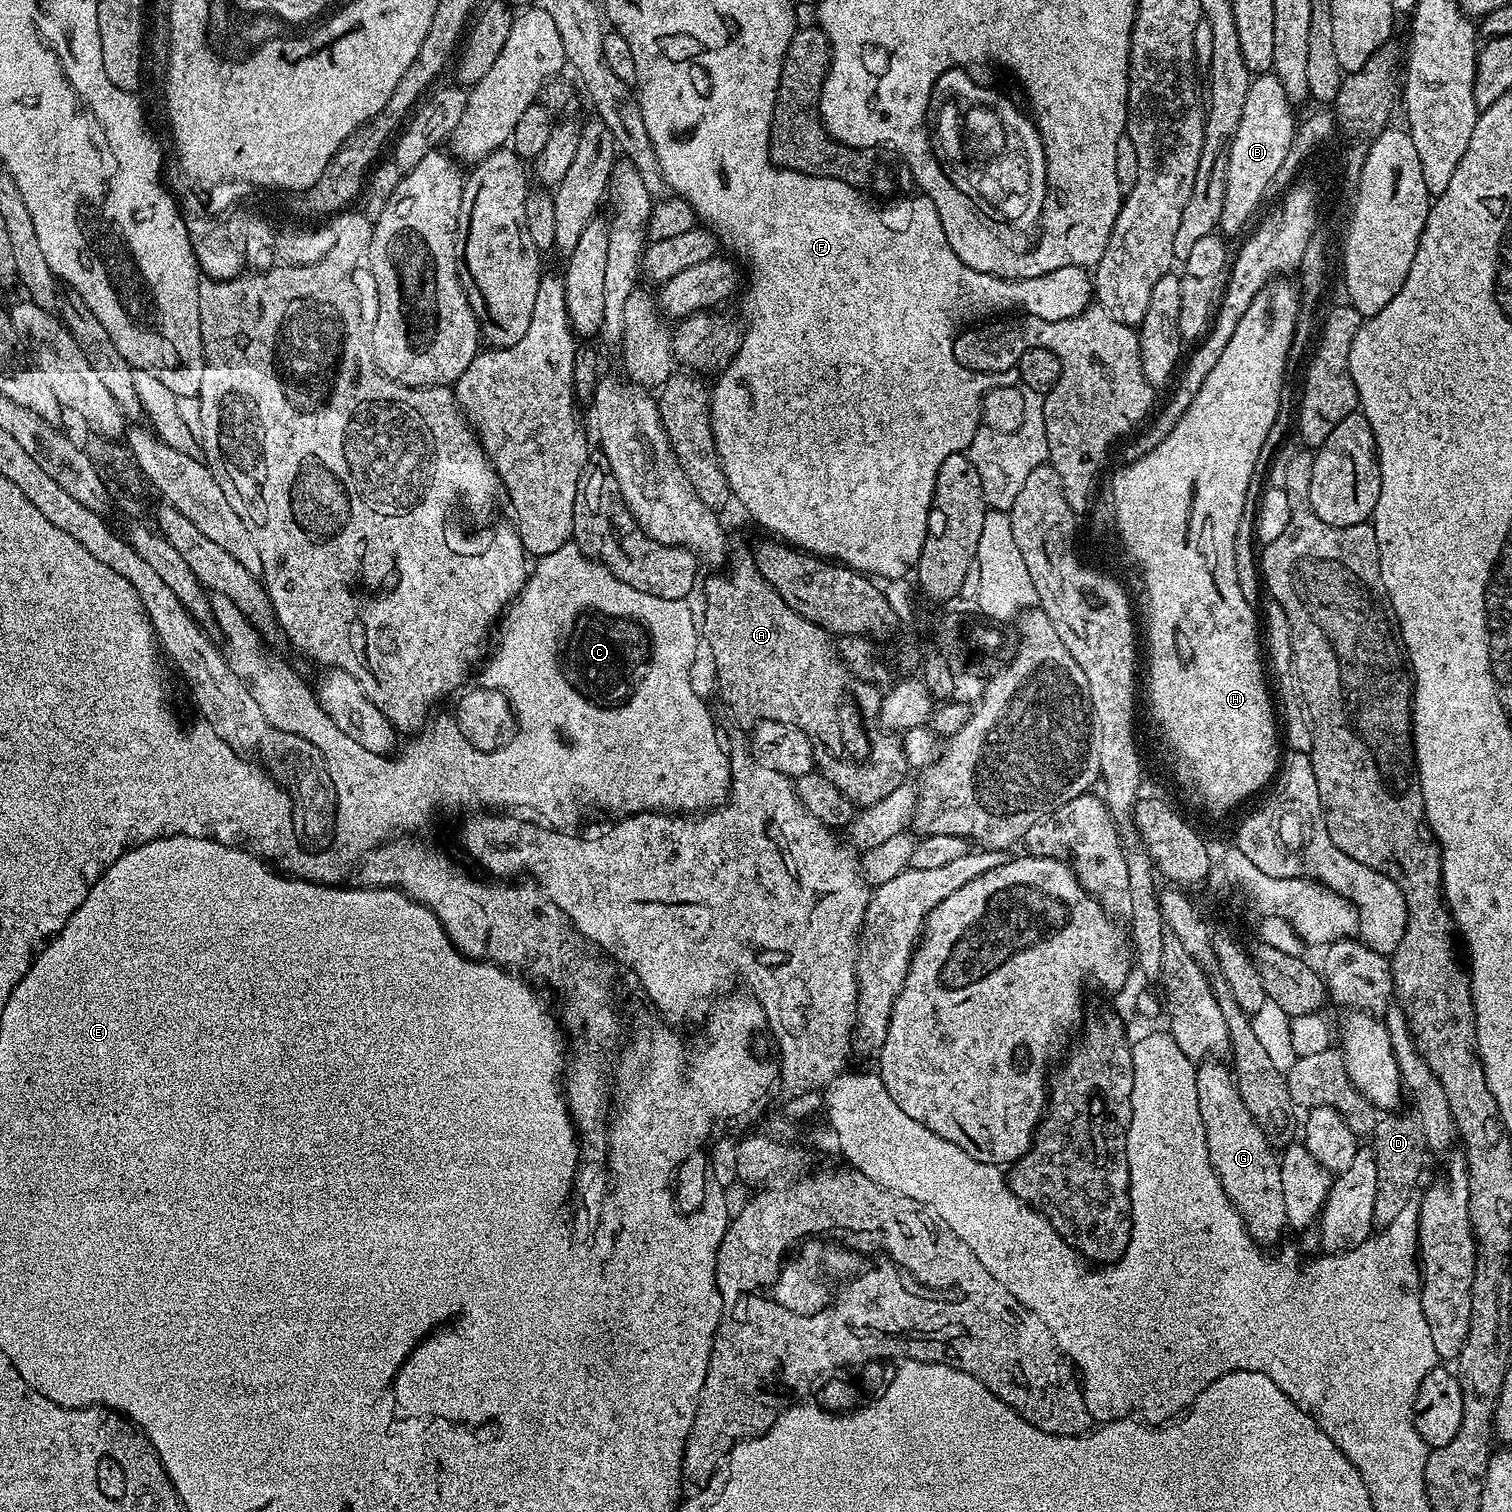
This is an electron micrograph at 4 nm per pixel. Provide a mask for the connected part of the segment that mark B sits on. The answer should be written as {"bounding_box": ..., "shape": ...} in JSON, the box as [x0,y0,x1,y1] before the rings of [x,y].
{"bounding_box":[1219,75,1298,237],"shape":[[[1253,75],[1250,90],[1246,90],[1246,107],[1242,109],[1242,122],[1238,122],[1238,130],[1228,146],[1226,194],[1222,198],[1219,226],[1219,231],[1225,237],[1236,236],[1244,227],[1243,232],[1249,227],[1248,219],[1255,214],[1264,191],[1279,174],[1284,160],[1289,159],[1288,151],[1298,123],[1298,116],[1292,111],[1294,105],[1286,98],[1286,90],[1282,90],[1282,82],[1278,82],[1276,76]]]}

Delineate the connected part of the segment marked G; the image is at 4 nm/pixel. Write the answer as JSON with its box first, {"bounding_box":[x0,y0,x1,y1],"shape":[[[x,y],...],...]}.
{"bounding_box":[1195,1063,1288,1246],"shape":[[[1208,1063],[1195,1065],[1198,1114],[1204,1123],[1208,1157],[1224,1193],[1239,1210],[1253,1240],[1261,1246],[1272,1246],[1268,1244],[1274,1243],[1286,1231],[1288,1223],[1285,1199],[1282,1198],[1281,1157],[1266,1134],[1262,1134],[1258,1122],[1254,1122],[1250,1110],[1246,1110],[1246,1102],[1238,1094],[1229,1073]]]}

